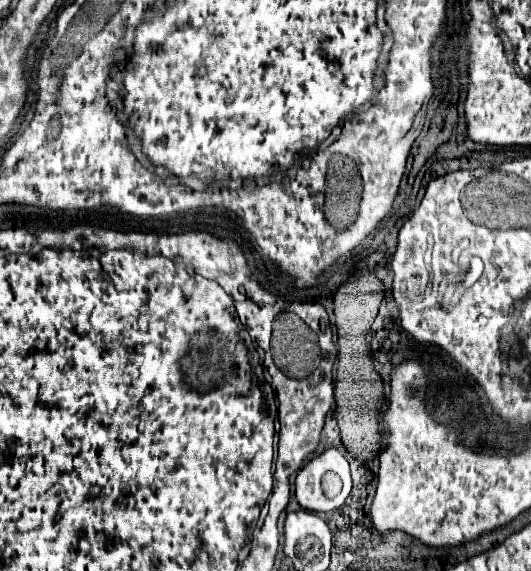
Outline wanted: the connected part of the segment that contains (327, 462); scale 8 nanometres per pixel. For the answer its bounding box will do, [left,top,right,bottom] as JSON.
[295,448,351,512]

